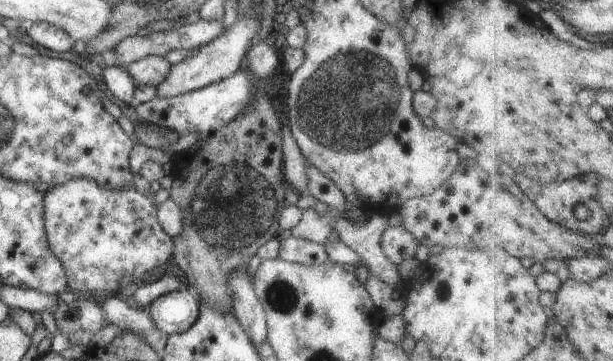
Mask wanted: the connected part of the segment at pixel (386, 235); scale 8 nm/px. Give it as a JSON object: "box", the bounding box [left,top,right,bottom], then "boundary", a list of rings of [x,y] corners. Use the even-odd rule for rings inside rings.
{"box":[379,225,419,265],"boundary":[[[400,225],[386,227],[382,231],[379,242],[382,254],[393,265],[398,265],[408,259],[413,259],[416,245],[419,245],[419,242],[404,227],[400,227]]]}

